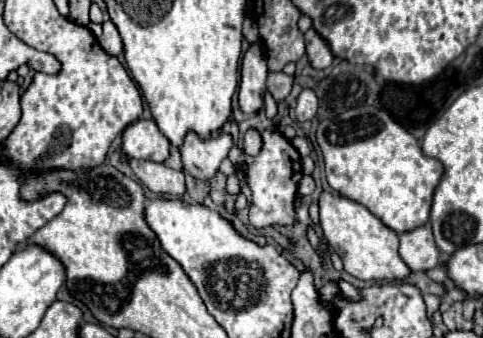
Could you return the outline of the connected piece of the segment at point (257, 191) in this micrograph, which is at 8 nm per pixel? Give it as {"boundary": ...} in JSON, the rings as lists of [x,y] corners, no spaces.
{"boundary":[[[274,128],[264,130],[264,144],[256,158],[244,156],[238,146],[232,146],[228,158],[240,166],[246,164],[246,176],[248,186],[252,192],[252,204],[250,204],[250,222],[254,226],[270,226],[270,224],[292,224],[294,222],[294,198],[298,180],[302,178],[302,166],[300,166],[300,154],[296,148]]]}

